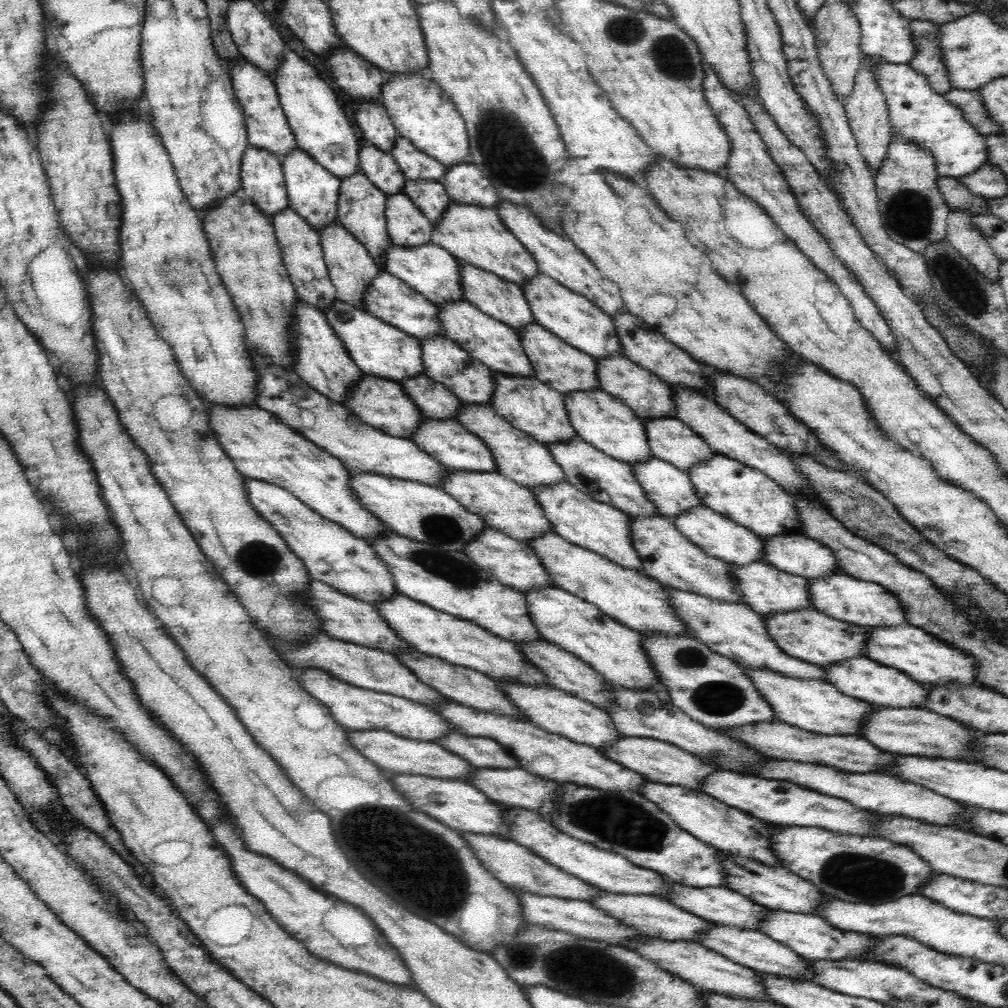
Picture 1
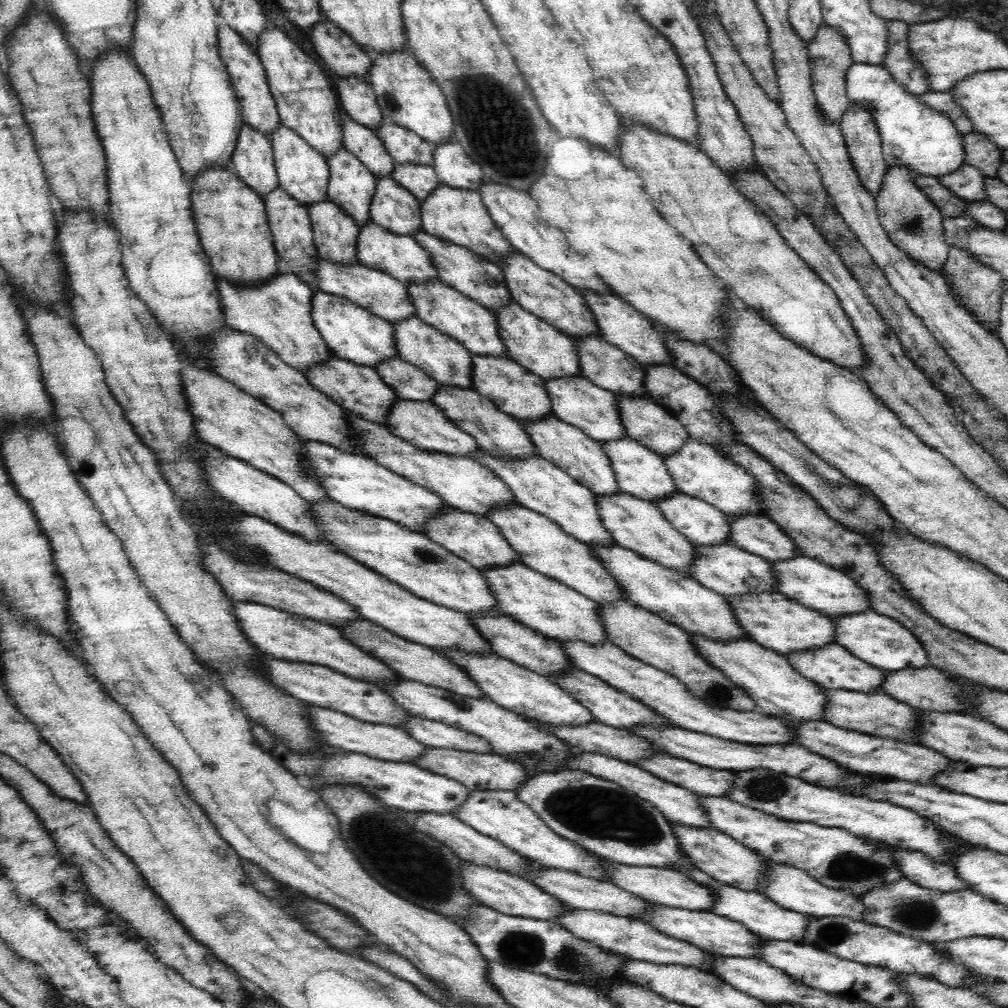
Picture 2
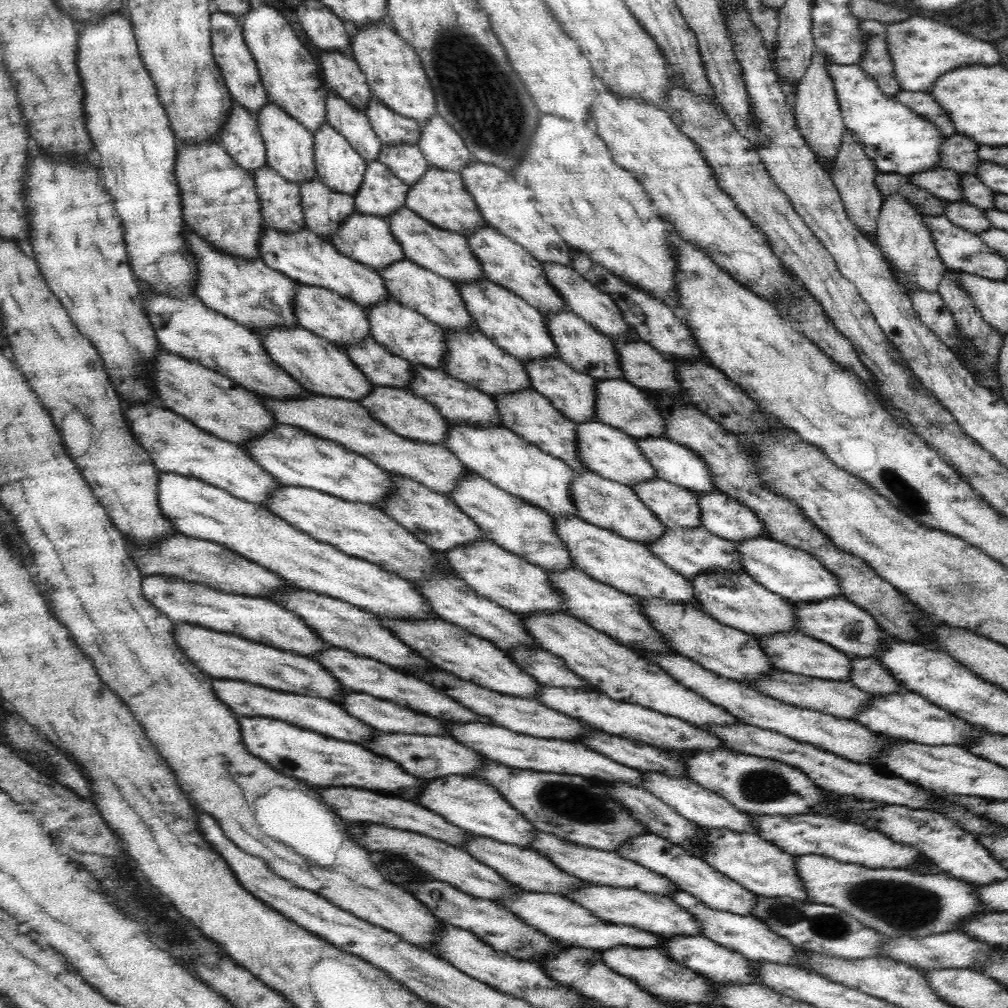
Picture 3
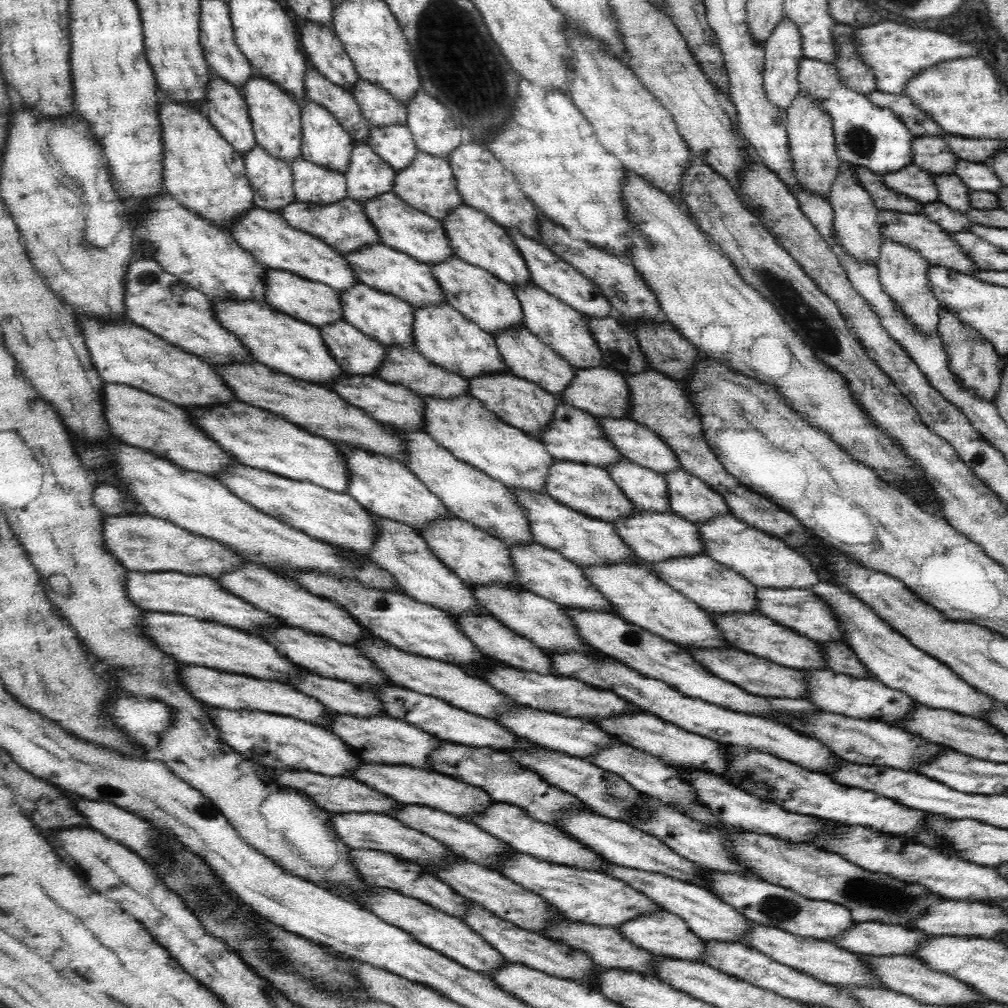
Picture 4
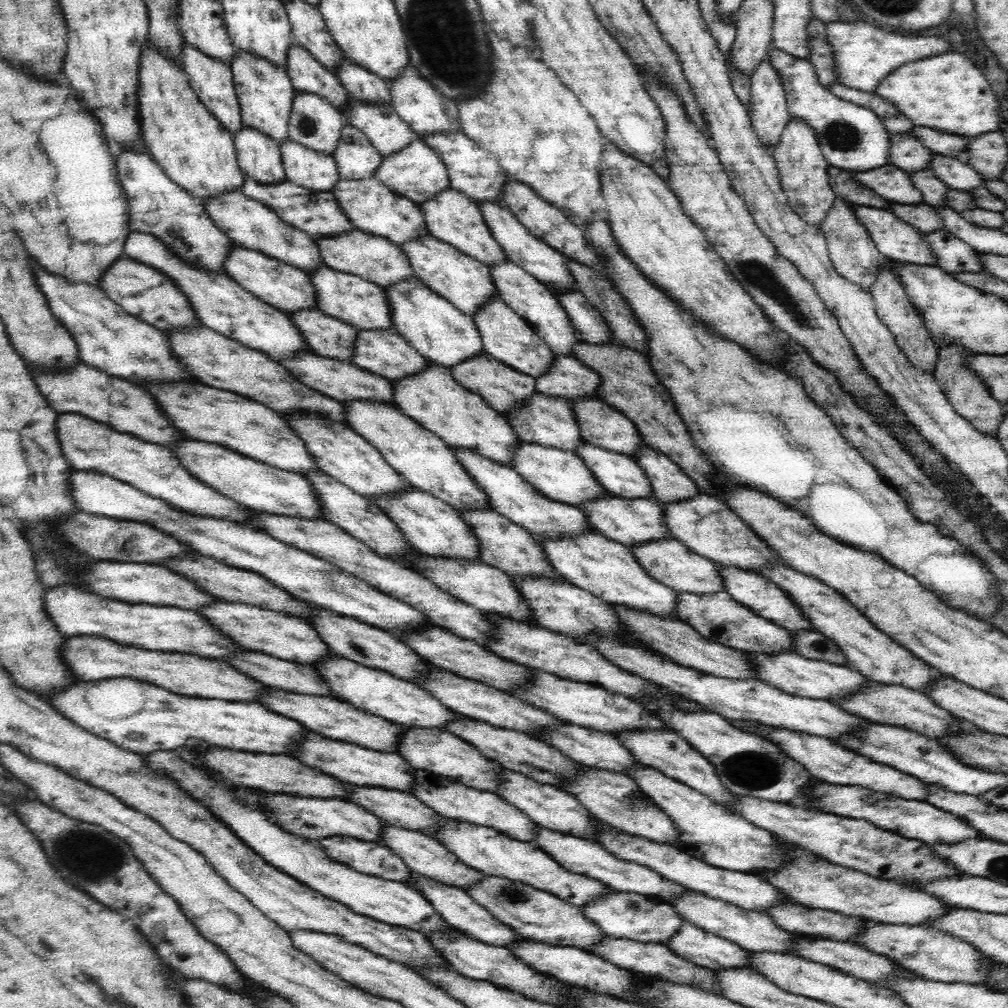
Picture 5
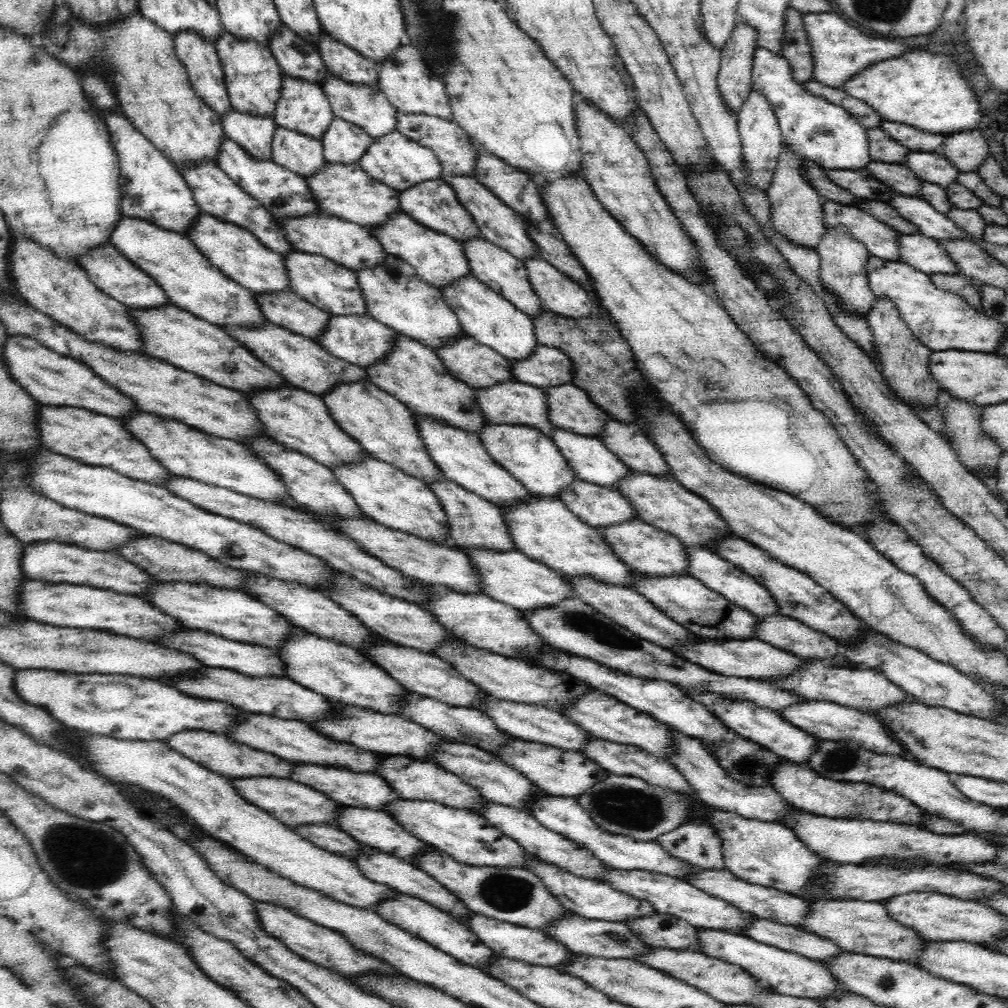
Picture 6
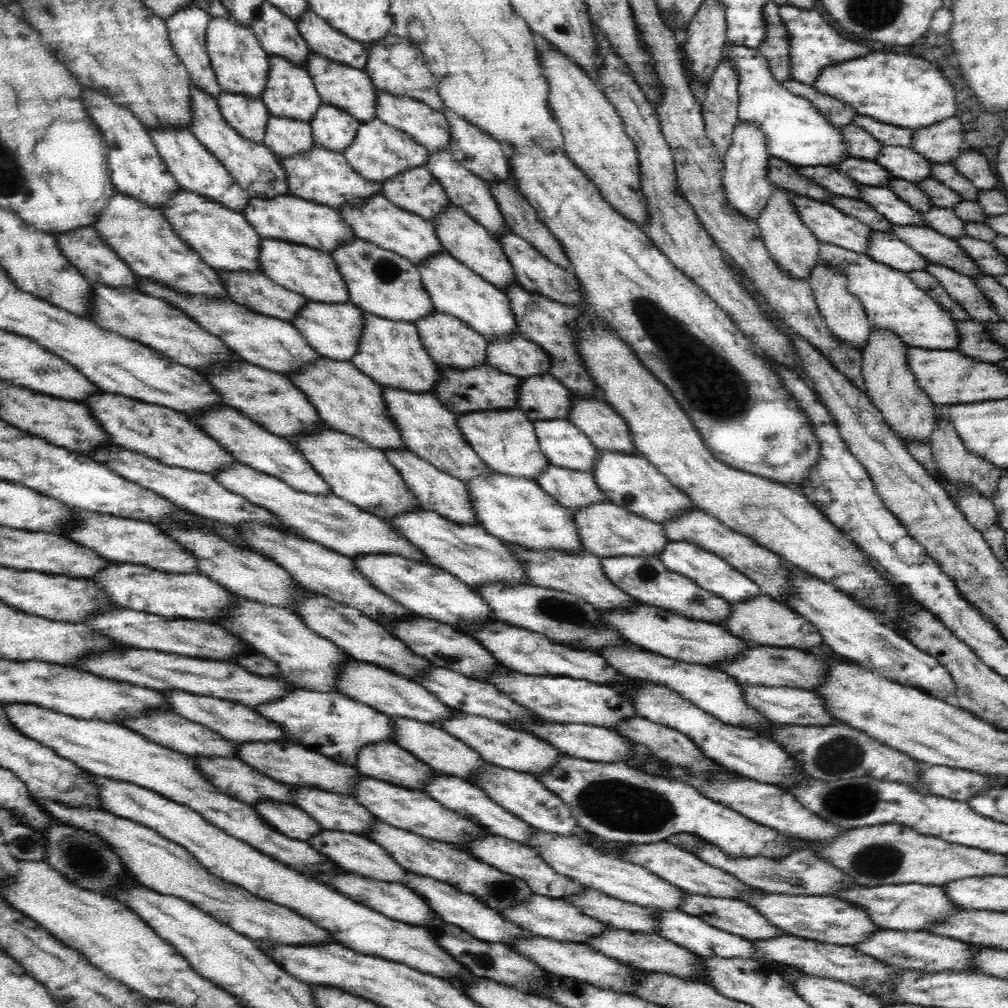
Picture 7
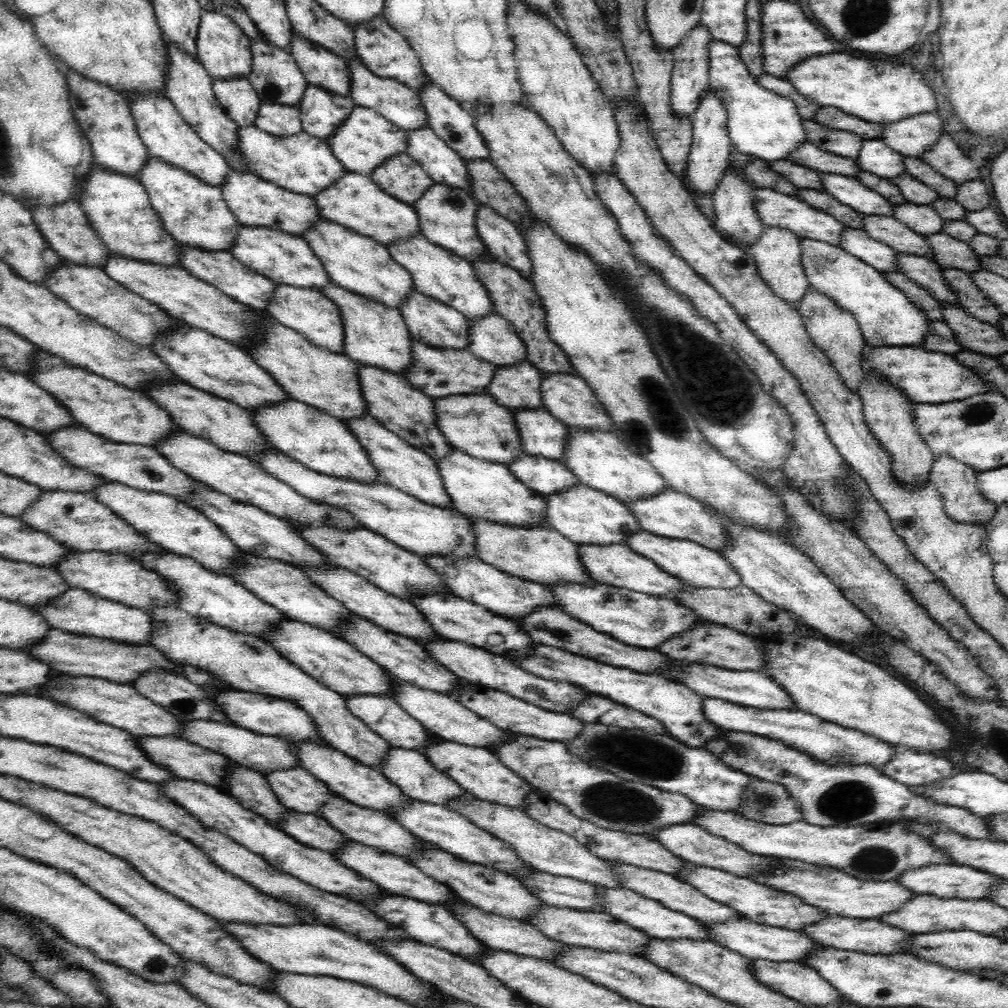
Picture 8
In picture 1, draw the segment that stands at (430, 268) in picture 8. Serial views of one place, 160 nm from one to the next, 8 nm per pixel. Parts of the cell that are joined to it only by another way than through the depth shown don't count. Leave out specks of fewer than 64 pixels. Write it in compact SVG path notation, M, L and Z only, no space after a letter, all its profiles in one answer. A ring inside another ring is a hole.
M602 389L576 391L563 395L563 397L568 411L568 419L584 442L588 442L617 461L628 463L632 468L634 465L654 457L648 444L644 422L634 415L628 405L616 397L609 395Z

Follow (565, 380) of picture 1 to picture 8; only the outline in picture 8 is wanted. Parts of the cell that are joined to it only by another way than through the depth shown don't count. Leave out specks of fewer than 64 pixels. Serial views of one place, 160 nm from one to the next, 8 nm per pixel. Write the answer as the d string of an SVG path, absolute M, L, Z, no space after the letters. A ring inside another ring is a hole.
M347 171L331 187L314 195L313 200L316 201L317 209L323 218L348 227L360 235L366 235L384 246L397 243L400 239L422 235L419 218L413 206L383 191L371 176L356 171Z

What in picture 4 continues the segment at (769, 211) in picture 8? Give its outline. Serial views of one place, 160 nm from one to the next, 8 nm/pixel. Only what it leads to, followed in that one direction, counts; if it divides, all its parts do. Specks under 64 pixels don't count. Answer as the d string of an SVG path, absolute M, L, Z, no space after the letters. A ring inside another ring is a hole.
M880 211L877 225L883 237L899 242L921 254L931 265L945 266L958 272L972 275L980 271L976 263L956 244L952 233L923 214L906 214L894 211Z

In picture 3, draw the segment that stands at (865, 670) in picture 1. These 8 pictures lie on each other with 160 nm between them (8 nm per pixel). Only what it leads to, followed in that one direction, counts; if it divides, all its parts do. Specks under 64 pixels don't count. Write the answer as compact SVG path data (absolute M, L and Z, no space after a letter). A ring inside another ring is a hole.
M801 631L758 637L756 639L764 654L776 669L800 676L820 678L820 680L825 681L849 681L853 669L852 656L841 650L836 650L833 646L816 640Z

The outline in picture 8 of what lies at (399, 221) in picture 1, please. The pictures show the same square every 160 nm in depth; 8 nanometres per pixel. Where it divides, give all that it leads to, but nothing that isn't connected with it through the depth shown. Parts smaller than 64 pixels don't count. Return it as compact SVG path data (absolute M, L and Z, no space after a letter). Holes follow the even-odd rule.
M309 84L299 104L303 130L316 138L328 140L354 107L350 97Z

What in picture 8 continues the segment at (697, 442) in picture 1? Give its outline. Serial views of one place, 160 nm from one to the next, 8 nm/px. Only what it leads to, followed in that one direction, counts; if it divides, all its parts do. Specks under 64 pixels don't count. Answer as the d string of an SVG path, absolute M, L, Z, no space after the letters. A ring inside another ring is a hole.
M497 313L470 322L469 339L469 352L496 367L528 362L526 345L512 324Z

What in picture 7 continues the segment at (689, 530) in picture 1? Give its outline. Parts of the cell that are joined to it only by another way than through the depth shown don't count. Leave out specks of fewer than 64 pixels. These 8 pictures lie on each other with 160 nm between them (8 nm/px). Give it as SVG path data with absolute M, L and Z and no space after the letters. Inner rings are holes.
M552 420L536 422L536 436L549 464L593 474L599 449L572 422Z

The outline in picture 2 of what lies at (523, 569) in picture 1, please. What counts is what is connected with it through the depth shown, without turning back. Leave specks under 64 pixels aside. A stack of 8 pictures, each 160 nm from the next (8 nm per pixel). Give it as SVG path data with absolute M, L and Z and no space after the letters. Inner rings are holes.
M450 507L435 519L430 519L427 524L427 537L446 550L452 552L471 566L484 572L496 567L504 567L510 564L522 564L520 555L512 550L501 530L486 516L459 511Z

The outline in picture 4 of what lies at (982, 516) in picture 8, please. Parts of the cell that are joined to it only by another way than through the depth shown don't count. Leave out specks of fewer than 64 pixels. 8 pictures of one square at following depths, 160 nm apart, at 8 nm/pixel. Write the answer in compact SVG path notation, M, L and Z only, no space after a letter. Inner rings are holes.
M946 305L939 306L936 331L944 343L944 349L948 355L948 366L959 383L965 388L973 388L978 398L995 400L996 392L1000 386L1000 360L1003 356L998 355L992 344L986 341L986 338L977 330L970 328L965 322L960 321L958 315L950 311Z

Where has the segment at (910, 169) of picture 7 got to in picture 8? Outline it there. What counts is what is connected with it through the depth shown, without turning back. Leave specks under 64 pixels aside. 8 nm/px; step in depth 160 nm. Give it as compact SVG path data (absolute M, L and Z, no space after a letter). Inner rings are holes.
M865 139L855 161L862 170L880 178L891 179L907 172L904 159L904 156L889 148L884 141Z

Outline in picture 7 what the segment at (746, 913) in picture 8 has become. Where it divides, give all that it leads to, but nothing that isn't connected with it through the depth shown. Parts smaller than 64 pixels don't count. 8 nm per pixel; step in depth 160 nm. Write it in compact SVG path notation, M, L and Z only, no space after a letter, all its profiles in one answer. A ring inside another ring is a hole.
M756 894L748 903L760 911L772 926L790 935L824 944L856 948L862 941L883 931L876 926L868 913L858 905L830 896L787 896L786 894Z

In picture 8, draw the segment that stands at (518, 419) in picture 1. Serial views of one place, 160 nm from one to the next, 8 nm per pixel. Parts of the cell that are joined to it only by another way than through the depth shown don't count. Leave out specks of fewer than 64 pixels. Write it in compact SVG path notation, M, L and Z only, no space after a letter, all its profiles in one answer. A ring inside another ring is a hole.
M322 219L302 237L321 260L325 272L328 273L330 281L335 286L340 286L357 296L365 296L367 300L373 300L387 308L399 311L406 304L408 296L416 292L411 274L393 260L386 246L366 235L360 235L348 227Z

